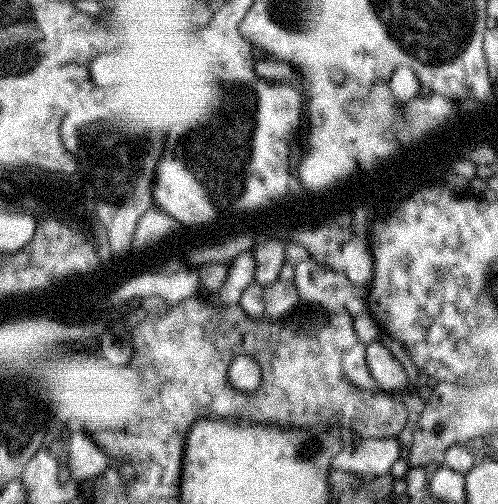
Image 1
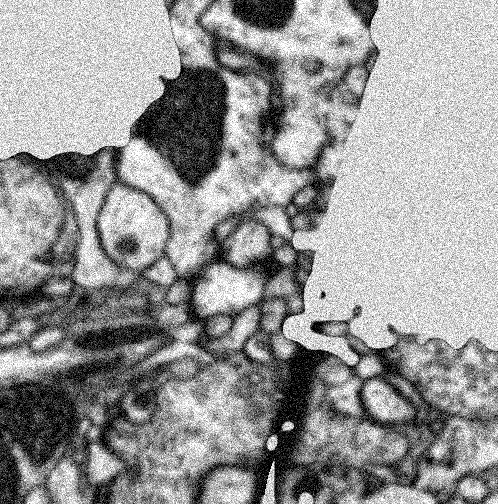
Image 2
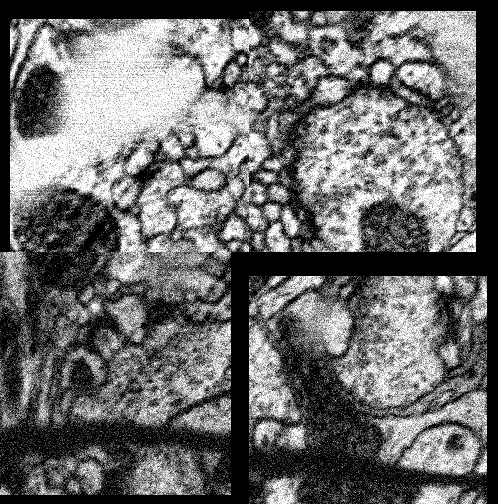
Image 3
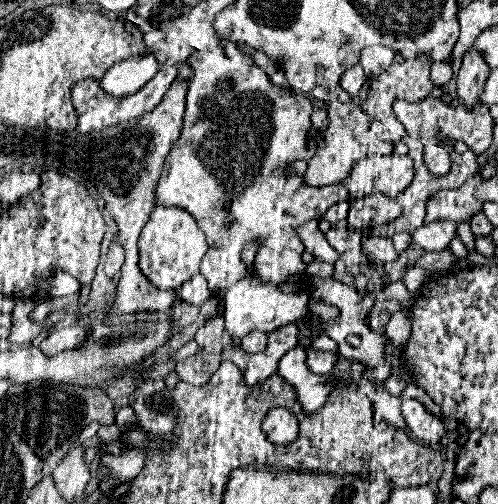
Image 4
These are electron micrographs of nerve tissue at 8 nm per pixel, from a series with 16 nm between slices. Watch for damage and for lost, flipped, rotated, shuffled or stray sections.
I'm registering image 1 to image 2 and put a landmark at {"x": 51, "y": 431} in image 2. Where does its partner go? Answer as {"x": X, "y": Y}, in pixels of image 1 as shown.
{"x": 28, "y": 417}

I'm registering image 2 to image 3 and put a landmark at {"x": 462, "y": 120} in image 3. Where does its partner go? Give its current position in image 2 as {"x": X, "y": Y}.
{"x": 447, "y": 431}

